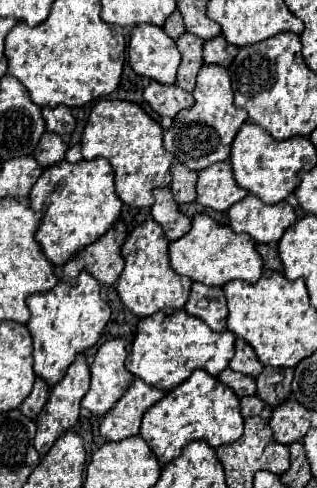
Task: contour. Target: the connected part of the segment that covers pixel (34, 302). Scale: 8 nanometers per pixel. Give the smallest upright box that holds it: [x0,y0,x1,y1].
[27,271,111,385]

